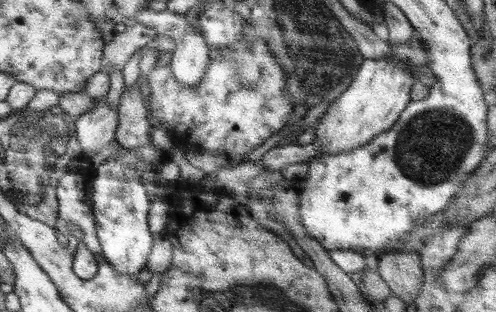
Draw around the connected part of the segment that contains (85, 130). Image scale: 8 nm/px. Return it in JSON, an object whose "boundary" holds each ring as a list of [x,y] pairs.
{"boundary":[[[105,98],[94,99],[94,106],[78,117],[75,123],[82,155],[85,156],[85,150],[96,154],[115,140],[118,123],[117,110],[108,106]]]}

